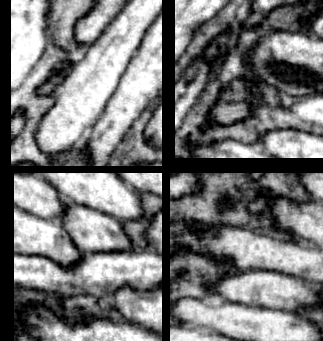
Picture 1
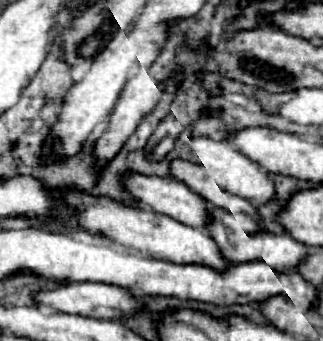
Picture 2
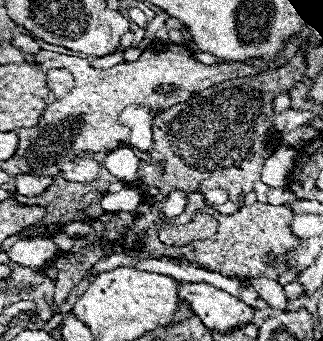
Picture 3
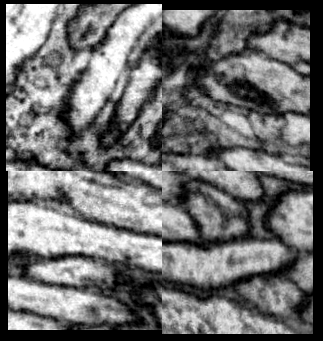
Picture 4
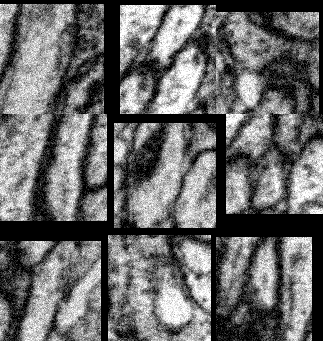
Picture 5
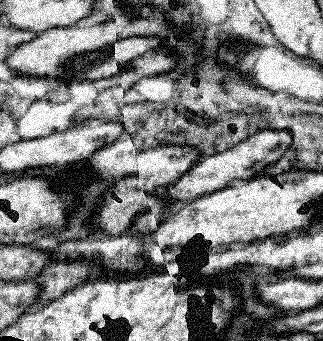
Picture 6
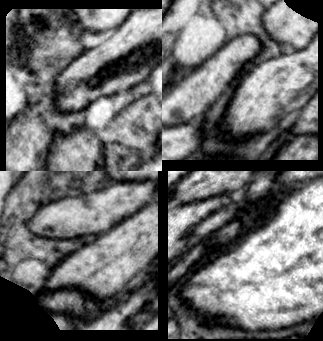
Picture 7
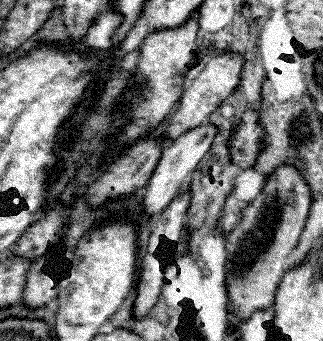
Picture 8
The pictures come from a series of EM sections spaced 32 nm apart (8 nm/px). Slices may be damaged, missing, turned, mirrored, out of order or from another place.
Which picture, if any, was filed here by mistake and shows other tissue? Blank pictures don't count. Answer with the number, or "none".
3

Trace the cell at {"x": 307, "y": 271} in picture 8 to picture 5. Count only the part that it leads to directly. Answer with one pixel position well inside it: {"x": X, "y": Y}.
{"x": 210, "y": 189}

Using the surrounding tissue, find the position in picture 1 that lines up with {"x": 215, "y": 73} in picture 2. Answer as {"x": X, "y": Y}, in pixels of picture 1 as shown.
{"x": 235, "y": 73}

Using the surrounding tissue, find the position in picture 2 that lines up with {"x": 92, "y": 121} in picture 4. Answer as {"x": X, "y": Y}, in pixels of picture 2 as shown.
{"x": 91, "y": 129}

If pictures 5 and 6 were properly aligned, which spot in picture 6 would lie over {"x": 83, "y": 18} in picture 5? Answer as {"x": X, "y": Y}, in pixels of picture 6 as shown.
{"x": 321, "y": 163}

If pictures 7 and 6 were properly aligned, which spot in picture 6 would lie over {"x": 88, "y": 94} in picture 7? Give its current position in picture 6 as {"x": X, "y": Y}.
{"x": 152, "y": 69}

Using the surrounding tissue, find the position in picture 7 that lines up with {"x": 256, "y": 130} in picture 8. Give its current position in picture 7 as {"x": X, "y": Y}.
{"x": 63, "y": 168}

